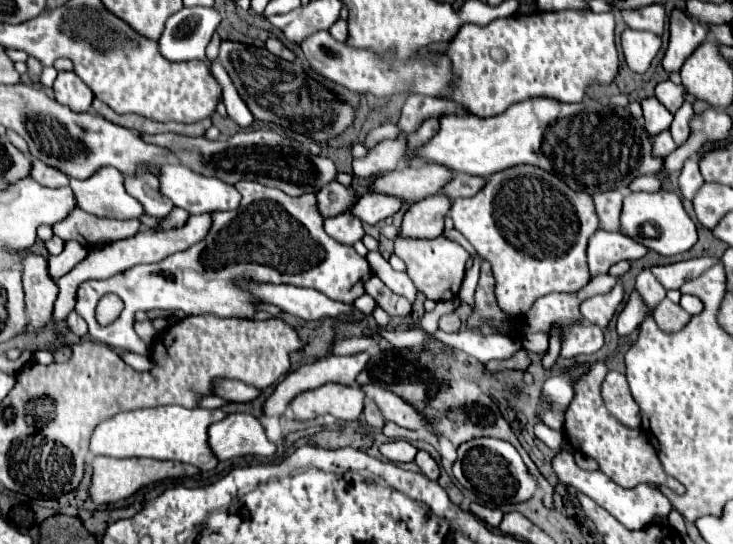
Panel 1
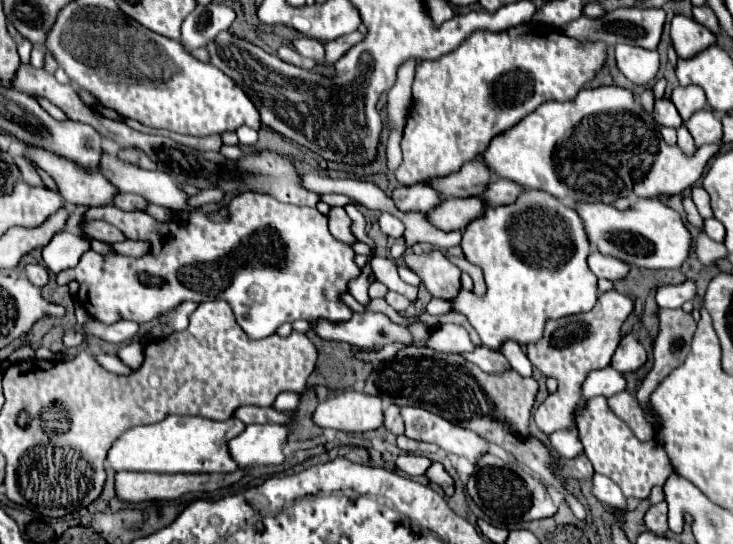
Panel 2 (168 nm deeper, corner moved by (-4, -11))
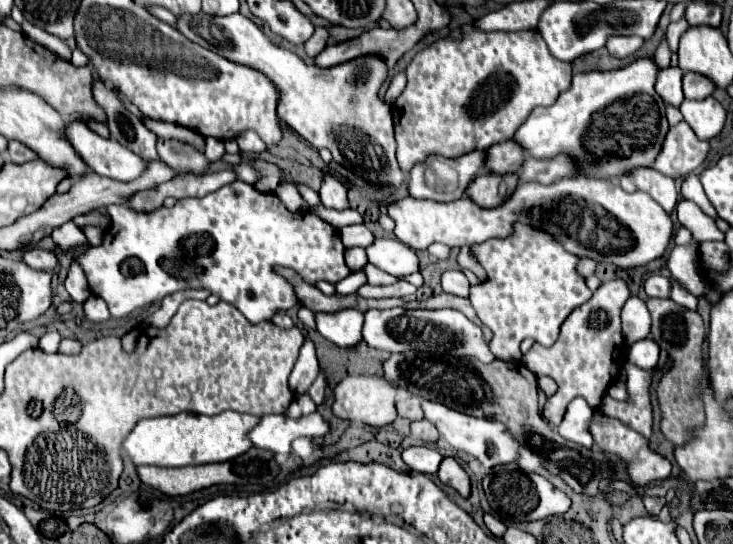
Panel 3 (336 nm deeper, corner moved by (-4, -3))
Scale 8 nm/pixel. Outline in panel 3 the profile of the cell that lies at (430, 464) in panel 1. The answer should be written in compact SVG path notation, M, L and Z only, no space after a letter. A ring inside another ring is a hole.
M444 458L438 470L438 476L442 484L452 486L460 496L470 496L470 476L464 472L464 468L454 458Z

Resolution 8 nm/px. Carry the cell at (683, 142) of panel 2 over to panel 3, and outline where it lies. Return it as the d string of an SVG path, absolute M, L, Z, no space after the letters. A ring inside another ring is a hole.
M680 122L670 126L664 146L652 164L652 168L670 178L682 178L698 170L710 152L708 140L698 140L694 130Z

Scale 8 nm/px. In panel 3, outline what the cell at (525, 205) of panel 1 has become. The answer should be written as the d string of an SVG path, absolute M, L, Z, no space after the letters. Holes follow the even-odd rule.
M516 224L514 236L488 240L472 248L472 252L484 266L488 280L470 288L470 302L478 318L494 332L490 350L498 360L520 360L520 342L524 338L552 346L568 314L592 296L584 278L576 272L578 256L566 252L552 236L536 228Z

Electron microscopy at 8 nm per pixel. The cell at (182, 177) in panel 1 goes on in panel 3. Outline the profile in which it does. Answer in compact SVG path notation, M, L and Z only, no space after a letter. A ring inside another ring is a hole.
M66 122L66 126L64 126L64 138L72 144L72 148L76 150L76 154L86 162L86 166L92 172L96 172L98 176L106 176L106 178L120 180L120 182L130 182L130 180L136 180L146 170L146 162L140 156L136 156L134 152L130 152L126 146L118 144L114 138L102 138L102 136L98 136L84 122Z

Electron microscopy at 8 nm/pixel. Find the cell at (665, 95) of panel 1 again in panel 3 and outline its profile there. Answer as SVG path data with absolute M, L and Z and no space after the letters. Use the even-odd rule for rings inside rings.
M686 72L684 74L684 96L686 98L702 100L702 98L710 96L714 90L716 90L716 84L710 82L710 78L700 76L696 72Z

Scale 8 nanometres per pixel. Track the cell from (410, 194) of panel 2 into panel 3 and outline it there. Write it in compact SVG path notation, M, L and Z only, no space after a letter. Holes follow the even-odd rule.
M480 150L468 152L454 160L448 158L446 164L444 164L444 158L440 160L442 160L440 174L438 170L430 174L432 156L426 158L424 162L418 162L410 170L410 182L408 182L410 196L434 200L434 202L452 202L462 198L468 184L484 170L486 152L480 152Z

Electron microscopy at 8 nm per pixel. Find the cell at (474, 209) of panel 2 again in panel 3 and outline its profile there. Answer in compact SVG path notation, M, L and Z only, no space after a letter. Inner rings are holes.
M482 172L470 184L468 194L472 200L476 200L476 204L482 204L484 208L496 208L504 200L510 198L516 184L518 184L518 172L514 172L514 174ZM504 186L506 186L506 198L504 198Z

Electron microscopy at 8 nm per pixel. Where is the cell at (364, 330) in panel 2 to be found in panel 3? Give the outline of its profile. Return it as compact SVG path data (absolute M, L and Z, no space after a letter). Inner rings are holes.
M444 308L444 310L368 310L364 314L364 342L372 348L386 352L406 352L406 350L424 350L432 356L454 356L454 358L478 358L484 364L494 360L488 344L484 342L480 326L470 322L462 312Z

